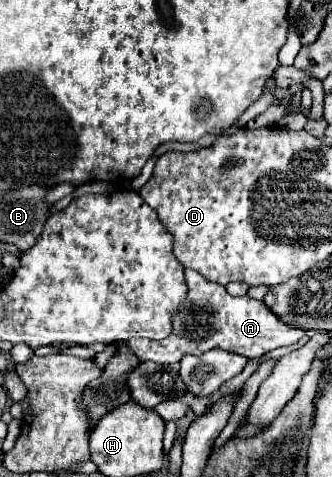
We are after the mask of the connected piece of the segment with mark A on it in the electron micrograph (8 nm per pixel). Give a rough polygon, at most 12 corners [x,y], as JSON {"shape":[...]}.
{"shape":[[186,269],[188,297],[164,341],[130,339],[140,361],[212,347],[248,359],[294,345],[262,301]]}

